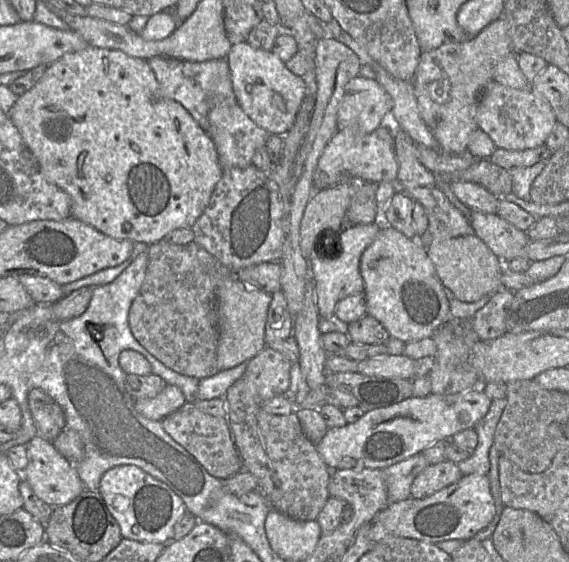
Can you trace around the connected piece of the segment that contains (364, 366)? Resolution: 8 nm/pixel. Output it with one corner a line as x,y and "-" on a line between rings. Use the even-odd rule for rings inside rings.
380,355
358,362
357,372
367,376
414,379
416,360
405,355

